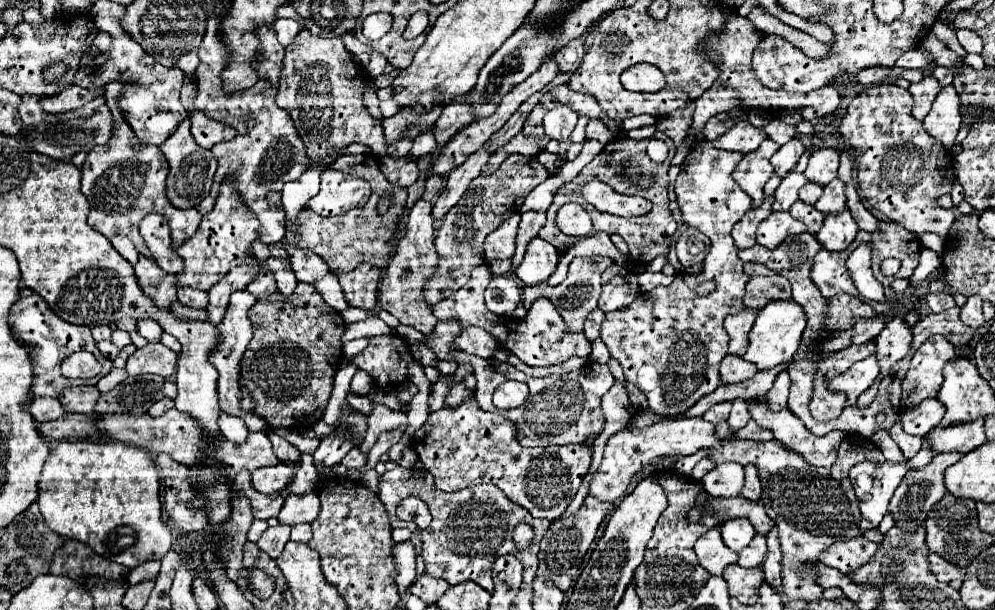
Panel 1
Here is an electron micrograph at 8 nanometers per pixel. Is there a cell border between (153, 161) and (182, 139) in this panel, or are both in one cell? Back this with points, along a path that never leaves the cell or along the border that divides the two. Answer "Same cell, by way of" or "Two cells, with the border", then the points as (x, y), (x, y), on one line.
Two cells, with the border (159, 146), (160, 151), (162, 151), (164, 157), (166, 157), (166, 161), (168, 161), (168, 175)

